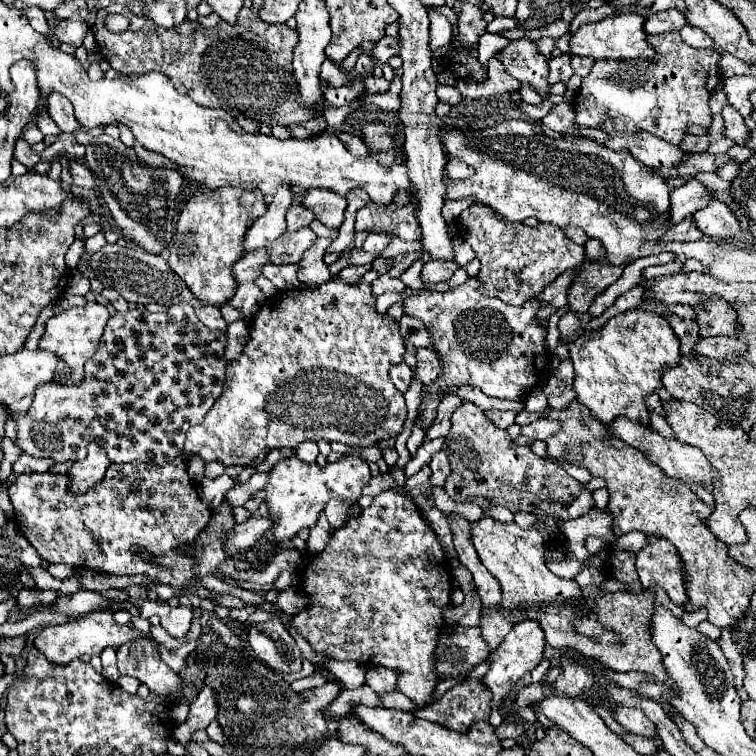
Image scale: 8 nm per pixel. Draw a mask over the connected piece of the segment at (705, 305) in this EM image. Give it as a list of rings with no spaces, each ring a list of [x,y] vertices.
[[[709,297],[701,299],[695,309],[695,321],[699,323],[699,335],[701,337],[713,337],[713,335],[725,335],[725,337],[739,337],[739,317],[737,311],[731,307],[729,301],[721,297]]]

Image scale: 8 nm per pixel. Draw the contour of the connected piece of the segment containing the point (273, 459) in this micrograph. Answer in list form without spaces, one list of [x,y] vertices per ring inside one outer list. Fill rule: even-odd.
[[[287,448],[287,449],[272,449],[269,451],[266,459],[256,467],[256,473],[268,471],[278,463],[283,457],[290,457],[295,453],[295,449]]]

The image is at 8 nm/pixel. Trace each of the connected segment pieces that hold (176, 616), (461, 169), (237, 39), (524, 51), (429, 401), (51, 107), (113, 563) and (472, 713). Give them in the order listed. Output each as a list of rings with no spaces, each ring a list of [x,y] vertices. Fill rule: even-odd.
[[[151,599],[139,601],[139,615],[143,619],[149,619],[151,615],[157,615],[161,619],[161,627],[175,639],[185,639],[189,633],[191,621],[193,621],[193,609],[185,605],[167,605],[167,603],[157,603]]]
[[[449,157],[449,159],[447,159],[445,173],[447,173],[449,179],[467,179],[467,177],[473,175],[471,167],[465,165],[465,163],[463,163],[461,159],[457,159],[457,157]]]
[[[109,5],[97,11],[97,23],[93,27],[95,39],[99,45],[99,53],[111,63],[113,69],[125,75],[161,71],[169,75],[175,83],[177,91],[187,93],[195,103],[205,107],[221,107],[233,117],[245,115],[259,123],[267,125],[293,125],[311,119],[329,103],[321,103],[321,107],[313,107],[313,111],[305,111],[305,107],[297,107],[297,87],[291,75],[291,55],[297,45],[297,31],[287,25],[269,25],[249,9],[239,11],[239,19],[235,25],[221,21],[213,31],[205,31],[199,23],[191,23],[185,19],[179,27],[157,27],[149,19],[137,17],[125,5]],[[111,13],[121,13],[129,19],[127,31],[113,35],[105,27],[105,17]]]
[[[527,39],[511,41],[505,49],[497,51],[495,57],[501,61],[507,75],[519,79],[521,83],[531,83],[543,99],[549,97],[547,59],[543,59],[537,53],[535,41],[527,41]]]
[[[469,277],[463,285],[447,293],[417,291],[413,297],[403,301],[407,315],[421,319],[433,341],[435,351],[443,359],[443,375],[423,391],[423,401],[419,405],[419,423],[427,431],[437,415],[437,405],[447,391],[453,391],[463,385],[479,387],[487,397],[497,399],[523,399],[537,383],[539,369],[539,387],[551,377],[549,351],[545,347],[547,327],[537,325],[533,307],[537,299],[521,307],[509,307],[493,297],[485,297],[479,291],[475,277]],[[459,327],[459,333],[457,333]]]
[[[51,95],[49,103],[47,103],[47,111],[51,115],[51,119],[57,123],[57,127],[65,133],[75,133],[81,129],[81,125],[77,123],[75,115],[73,115],[73,107],[71,103],[63,97],[63,95]]]
[[[181,456],[162,467],[153,463],[113,463],[105,479],[95,485],[95,491],[85,495],[69,495],[67,474],[21,474],[11,483],[9,497],[19,531],[43,561],[67,563],[75,569],[89,567],[113,575],[141,573],[183,589],[185,581],[195,579],[193,571],[189,571],[193,559],[185,549],[211,517],[185,467]],[[55,483],[63,487],[49,489]]]
[[[489,661],[477,665],[477,671],[455,687],[455,695],[453,689],[449,689],[439,701],[435,701],[435,705],[411,713],[419,719],[437,721],[457,733],[467,733],[475,721],[489,721],[493,695],[489,695],[489,689],[481,685],[481,677],[487,673],[487,667]]]

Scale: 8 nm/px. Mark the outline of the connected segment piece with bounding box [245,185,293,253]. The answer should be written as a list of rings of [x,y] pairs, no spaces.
[[[281,185],[277,195],[269,203],[269,209],[263,217],[259,217],[245,235],[245,253],[251,253],[259,247],[265,247],[269,241],[281,237],[285,233],[285,213],[293,203],[293,191],[289,185]]]

